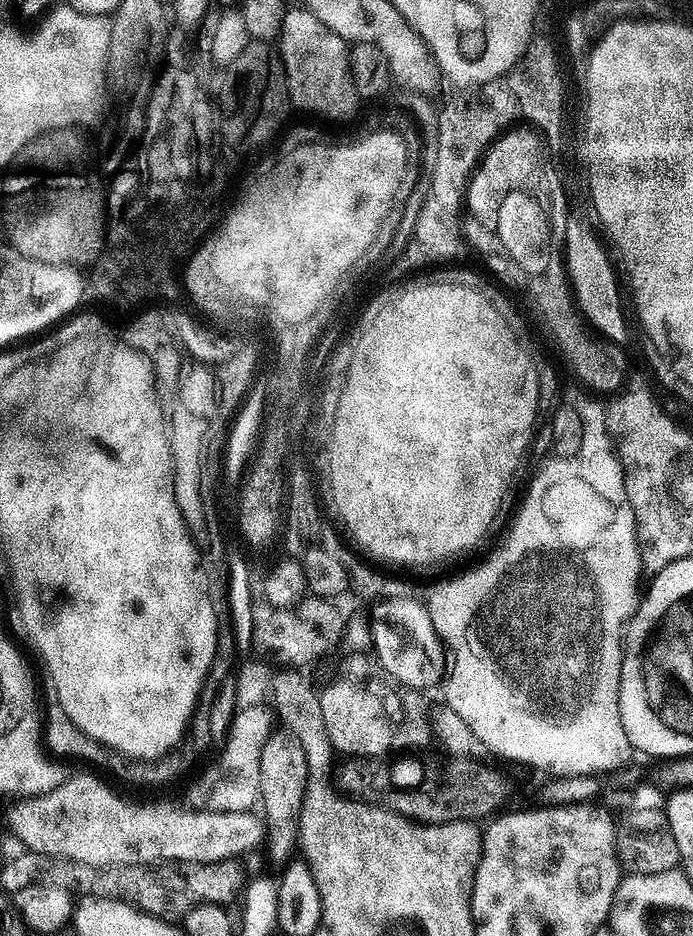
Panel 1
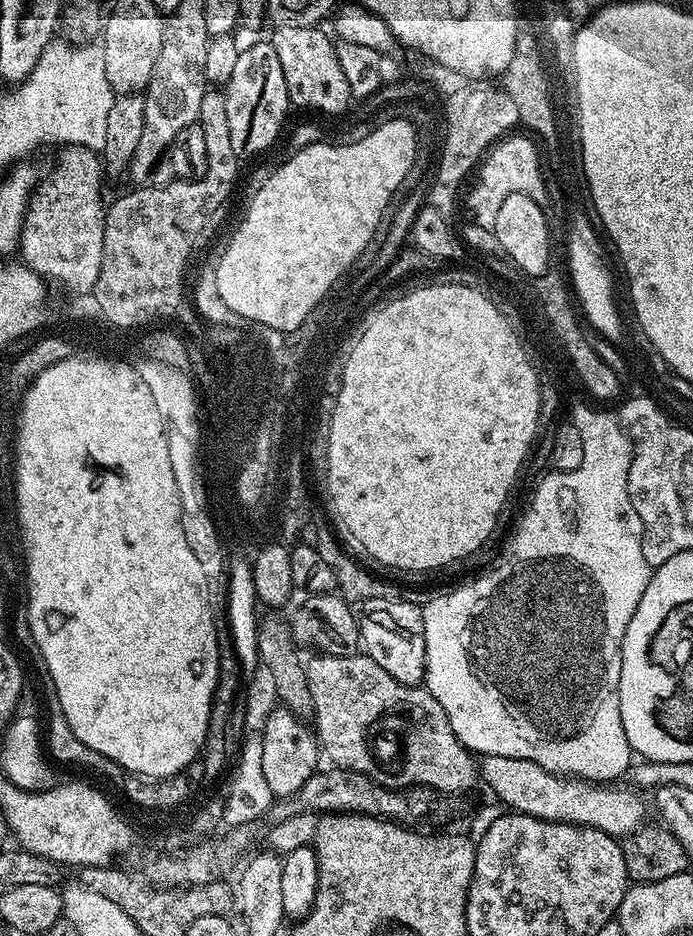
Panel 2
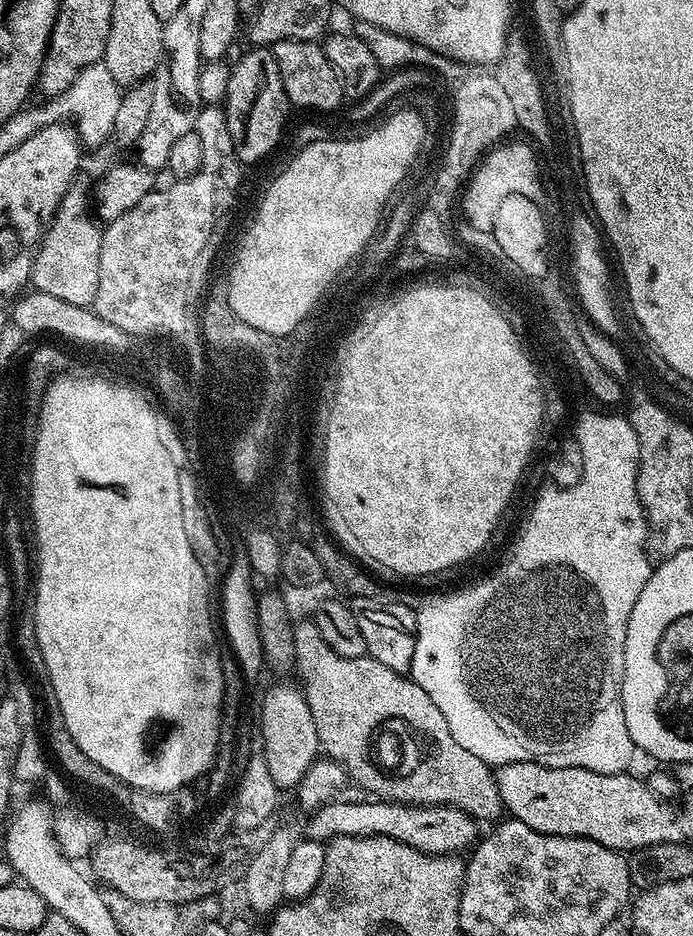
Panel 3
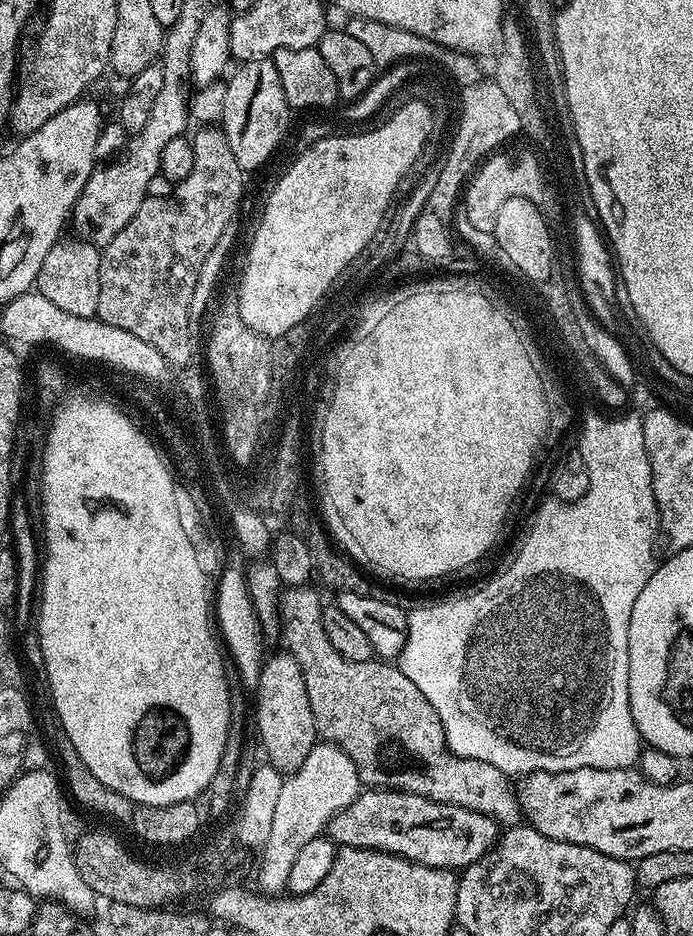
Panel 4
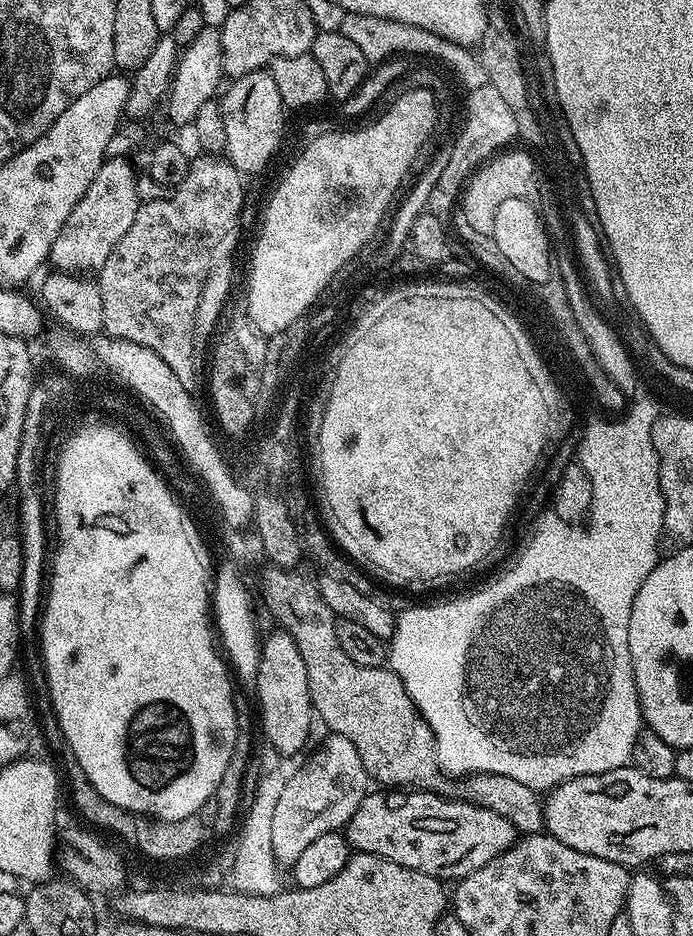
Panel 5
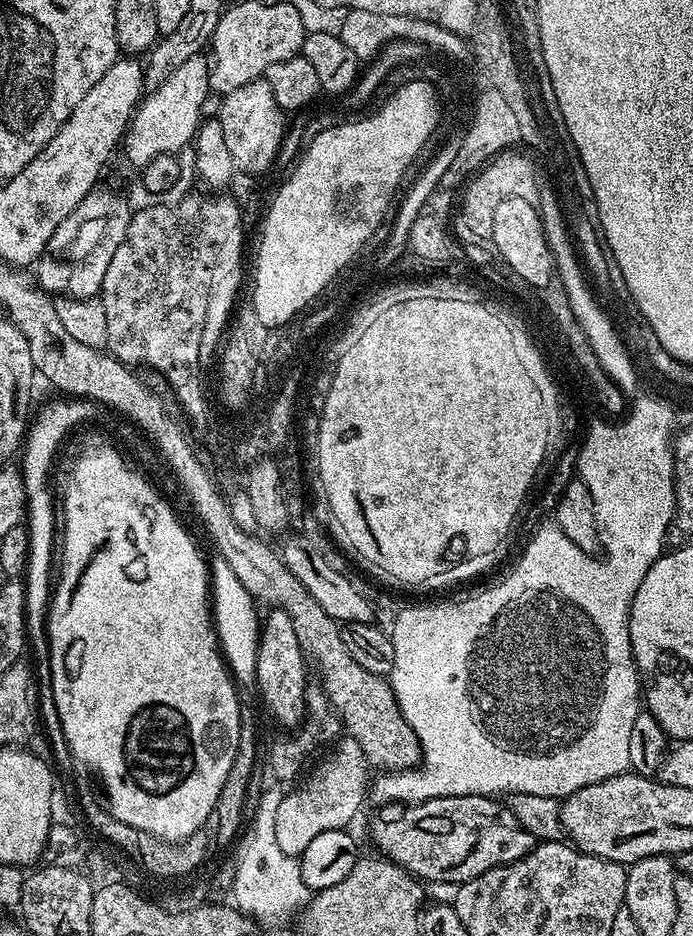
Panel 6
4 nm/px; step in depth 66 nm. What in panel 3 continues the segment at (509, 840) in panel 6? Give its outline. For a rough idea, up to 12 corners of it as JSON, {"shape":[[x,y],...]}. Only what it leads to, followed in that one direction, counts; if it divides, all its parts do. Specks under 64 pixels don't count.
{"shape":[[332,800],[305,837],[385,836],[427,856],[477,843],[457,808]]}

